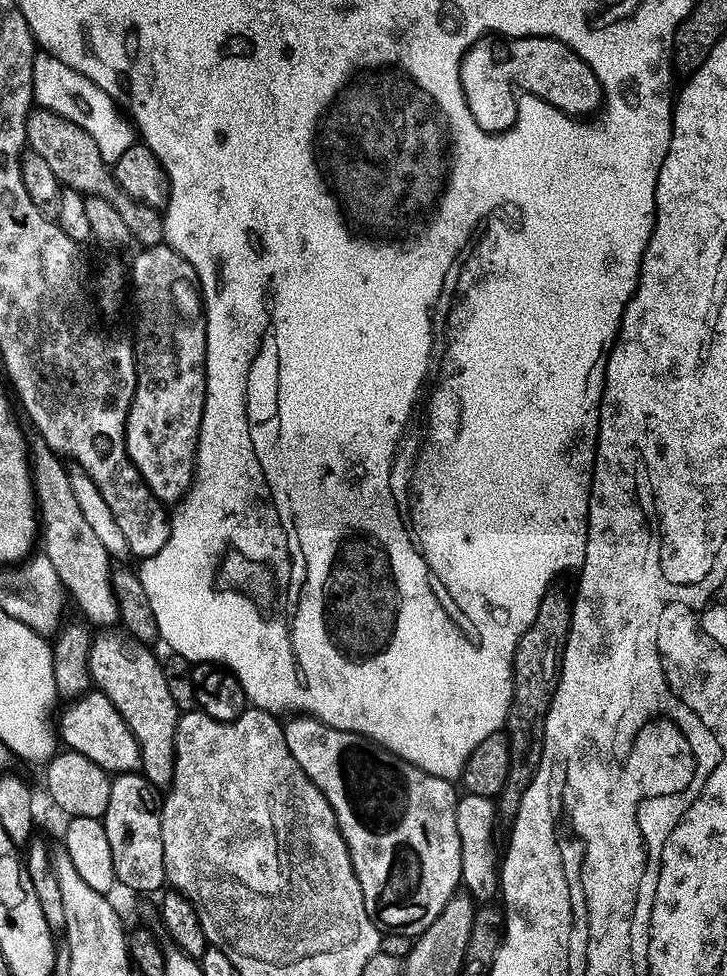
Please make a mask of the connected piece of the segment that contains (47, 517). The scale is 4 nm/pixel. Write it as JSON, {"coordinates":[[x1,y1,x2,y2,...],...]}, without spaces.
{"coordinates":[[36,438,30,444,30,467,32,470,32,486,36,497,38,509,38,532,42,537,42,551,49,556,50,562,58,572,58,578,64,586,67,595,80,607,79,614,89,625,116,624,120,619,118,602,112,589,112,574,114,571,106,546,94,534,94,529,86,522,82,510,78,507,78,501,74,498,74,490,70,490,69,469,64,468,65,461,57,453,53,452,45,440]]}

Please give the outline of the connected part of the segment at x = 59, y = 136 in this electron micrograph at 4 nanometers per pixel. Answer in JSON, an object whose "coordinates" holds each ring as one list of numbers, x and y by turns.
{"coordinates":[[39,106,33,107,28,113,26,122,26,144,34,154,38,154,54,170,61,185,73,188,76,192,82,192,85,196,97,196,106,198,118,210,122,222,130,229,133,241,140,248,149,248,165,243,164,218,159,208,151,208,142,200,137,200,129,192,118,190,116,179,112,176,109,161,102,158,98,152,98,146,94,146,94,138,82,130,74,122,54,114,50,110]]}

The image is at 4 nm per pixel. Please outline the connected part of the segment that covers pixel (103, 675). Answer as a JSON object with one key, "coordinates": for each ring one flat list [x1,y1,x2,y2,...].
{"coordinates":[[127,635,100,636,91,641,88,664,91,683,117,708,118,714,133,732,140,751,139,771,157,789,171,785,172,767,176,757,176,723,181,713,176,707,170,690,166,690,166,678,161,661,156,660,149,645]]}

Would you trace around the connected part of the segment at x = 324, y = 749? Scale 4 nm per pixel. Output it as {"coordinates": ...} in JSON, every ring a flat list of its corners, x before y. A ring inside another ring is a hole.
{"coordinates":[[293,715,283,721,282,727,284,741,290,754,294,754,294,762,302,766,310,782,314,782,334,810,354,874,362,886,366,914,370,914,377,928,385,933,401,932,415,938,425,932,430,922,438,918,448,899,457,895,459,888,456,887,462,884,458,826,454,822,458,792,452,789,455,788,453,781,423,772,370,738,331,728,313,716]]}

